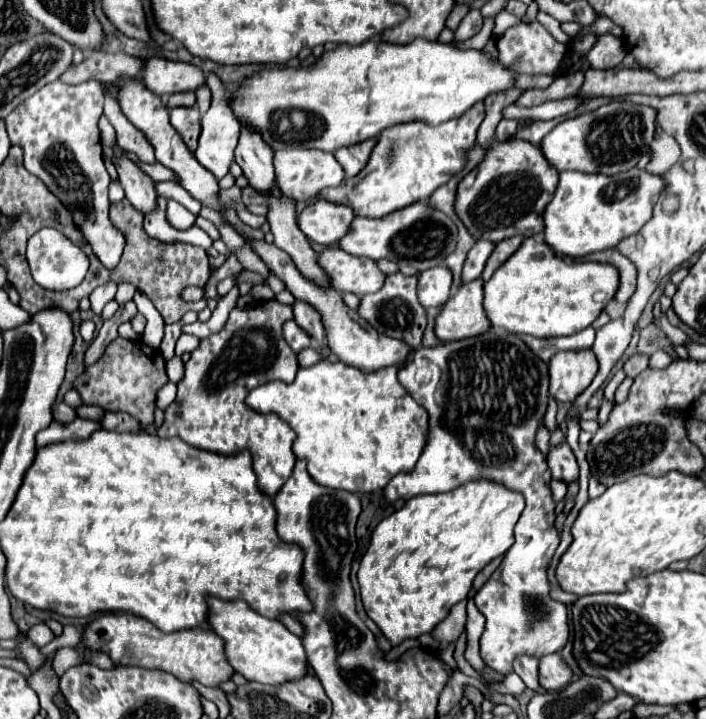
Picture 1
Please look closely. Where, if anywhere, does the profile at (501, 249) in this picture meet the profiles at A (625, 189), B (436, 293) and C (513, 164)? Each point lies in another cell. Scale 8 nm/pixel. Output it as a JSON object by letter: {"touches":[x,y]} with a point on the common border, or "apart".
{"A":"apart","B":"apart","C":{"touches":[509,237]}}

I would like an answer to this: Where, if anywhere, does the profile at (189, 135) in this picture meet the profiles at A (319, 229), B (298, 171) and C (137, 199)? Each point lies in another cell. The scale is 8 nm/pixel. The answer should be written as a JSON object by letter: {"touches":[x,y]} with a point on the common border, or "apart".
{"A":"apart","B":"apart","C":"apart"}

